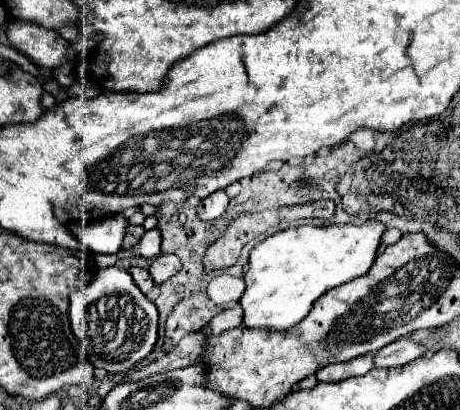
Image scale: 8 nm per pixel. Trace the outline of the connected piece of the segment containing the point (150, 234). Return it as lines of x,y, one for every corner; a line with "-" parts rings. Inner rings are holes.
152,228
148,232
144,232
144,236
140,238
140,242
132,248
122,248
118,252
118,258
156,258
160,254
160,230

